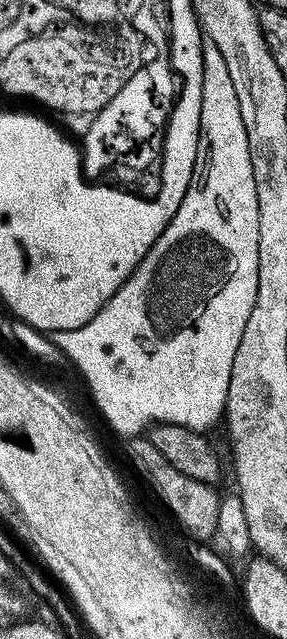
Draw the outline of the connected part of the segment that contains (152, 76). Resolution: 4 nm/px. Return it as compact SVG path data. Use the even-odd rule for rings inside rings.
M167 51L157 52L143 61L133 72L132 78L128 80L117 92L116 96L110 101L103 103L103 106L95 113L92 127L86 133L88 137L88 148L90 148L90 156L86 156L86 164L90 164L88 168L90 174L98 174L98 170L102 170L102 162L126 162L132 166L144 166L148 164L156 150L158 150L158 138L160 138L160 124L164 120L164 112L168 110L168 104L172 97L178 93L178 82L174 70L170 67L170 57Z

